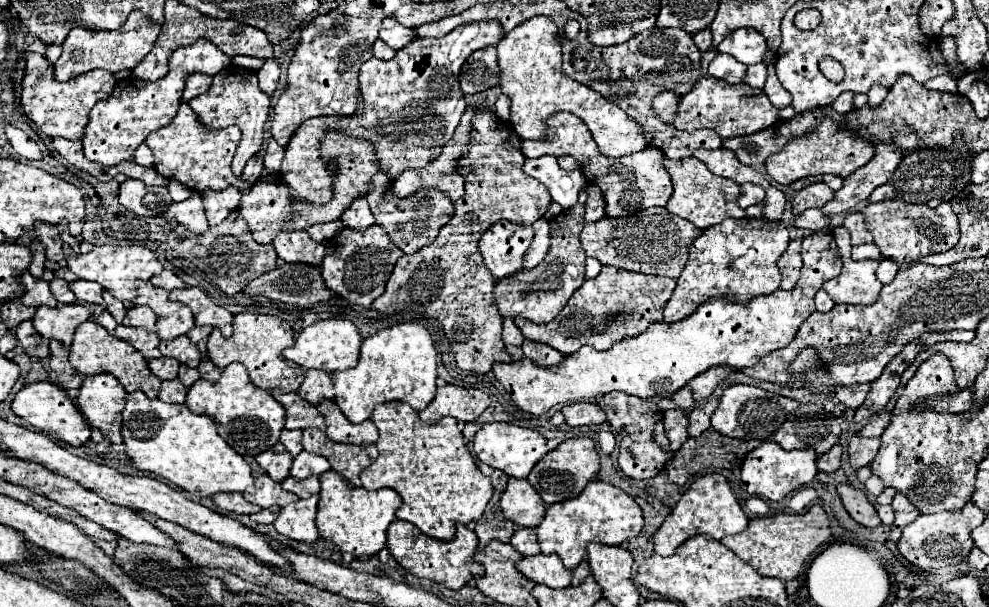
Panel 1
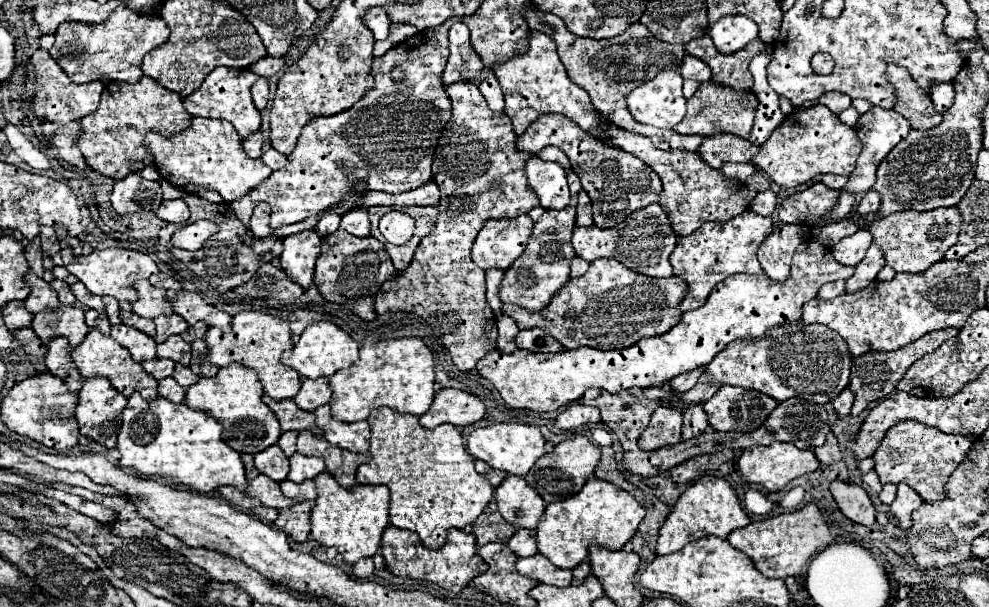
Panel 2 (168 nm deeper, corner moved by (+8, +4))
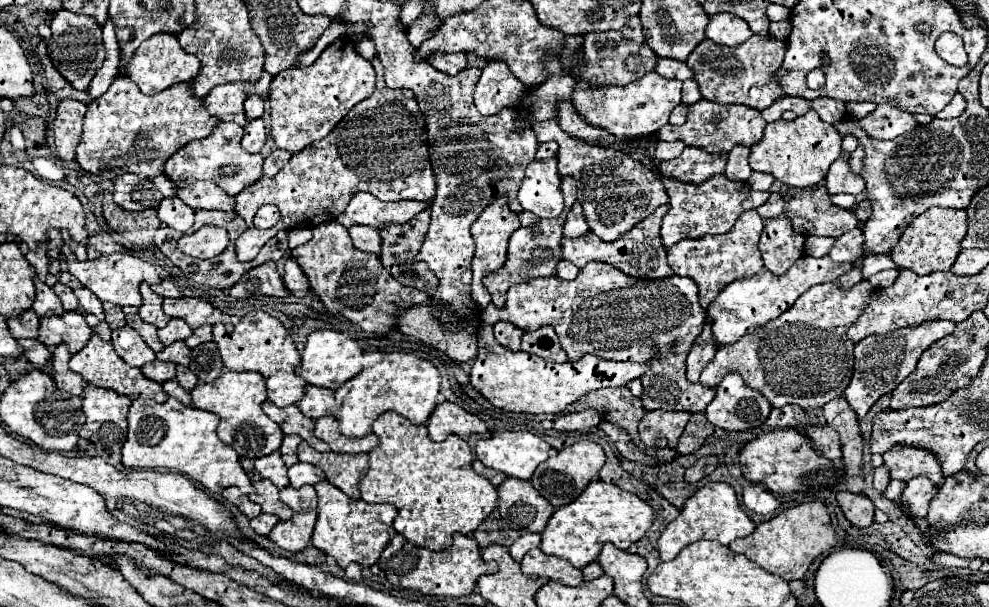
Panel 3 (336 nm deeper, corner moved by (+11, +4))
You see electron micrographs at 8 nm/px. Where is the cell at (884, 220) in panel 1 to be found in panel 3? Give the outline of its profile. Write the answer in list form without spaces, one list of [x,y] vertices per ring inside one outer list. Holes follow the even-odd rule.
[[[931,208],[917,216],[903,232],[895,248],[891,250],[891,258],[897,268],[909,268],[915,274],[931,274],[937,270],[949,270],[961,252],[961,240],[967,234],[967,212],[965,210],[945,210],[945,208]]]

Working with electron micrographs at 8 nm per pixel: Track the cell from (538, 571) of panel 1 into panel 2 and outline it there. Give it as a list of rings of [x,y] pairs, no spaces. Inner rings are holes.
[[[534,554],[534,556],[528,556],[528,558],[518,558],[516,570],[518,570],[522,576],[540,580],[540,582],[544,582],[544,584],[560,586],[560,588],[570,586],[572,578],[574,578],[574,576],[572,576],[572,570],[556,568],[556,566],[554,566],[546,556],[542,556],[542,554]]]

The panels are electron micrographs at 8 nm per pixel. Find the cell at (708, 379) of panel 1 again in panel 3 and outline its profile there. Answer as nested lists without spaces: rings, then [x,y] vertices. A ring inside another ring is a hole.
[[[867,280],[849,290],[839,290],[835,282],[809,288],[783,316],[739,338],[735,344],[719,348],[699,382],[717,388],[725,374],[739,372],[749,388],[763,392],[773,408],[783,408],[785,404],[817,408],[843,396],[853,374],[855,346],[847,340],[847,328],[863,312],[871,292],[873,288]]]

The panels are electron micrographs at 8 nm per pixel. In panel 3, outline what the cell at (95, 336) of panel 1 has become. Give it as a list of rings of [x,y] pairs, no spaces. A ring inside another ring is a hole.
[[[93,334],[89,338],[89,342],[81,348],[79,354],[71,356],[69,368],[73,372],[81,374],[89,384],[115,390],[117,394],[123,394],[123,396],[129,396],[129,398],[153,398],[155,402],[165,402],[167,400],[167,394],[163,392],[163,388],[161,388],[159,382],[153,382],[153,380],[145,378],[143,372],[141,372],[141,368],[133,368],[127,362],[123,362],[117,356],[117,352],[113,350],[113,344],[111,342],[103,342],[97,334]]]

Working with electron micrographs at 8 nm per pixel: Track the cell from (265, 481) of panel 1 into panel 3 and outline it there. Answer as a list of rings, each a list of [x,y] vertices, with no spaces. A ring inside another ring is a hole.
[[[259,480],[253,484],[253,488],[255,492],[249,494],[249,500],[261,504],[263,512],[275,514],[279,520],[289,520],[293,516],[293,510],[279,500],[279,488],[271,480]]]

